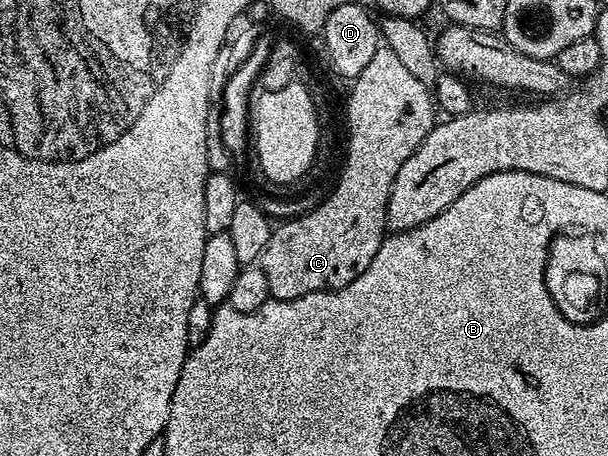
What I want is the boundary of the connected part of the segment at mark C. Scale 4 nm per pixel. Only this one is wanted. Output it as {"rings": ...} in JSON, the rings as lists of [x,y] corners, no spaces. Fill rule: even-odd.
{"rings":[[[380,45],[377,53],[373,53],[373,61],[369,61],[369,65],[361,69],[350,87],[345,99],[347,160],[343,163],[343,172],[340,173],[335,188],[331,192],[328,190],[311,211],[280,222],[272,230],[269,245],[265,245],[259,258],[257,266],[269,280],[273,299],[296,299],[314,291],[336,291],[349,285],[354,279],[361,277],[365,269],[369,269],[369,265],[377,257],[377,249],[381,249],[389,231],[387,206],[397,169],[401,169],[401,165],[409,161],[409,157],[436,125],[437,108],[432,88],[417,81],[400,62],[397,54],[386,45]]]}

